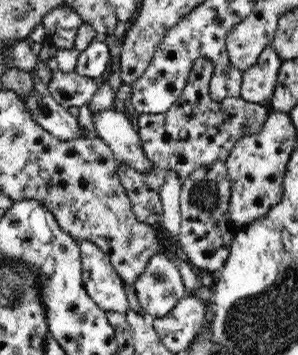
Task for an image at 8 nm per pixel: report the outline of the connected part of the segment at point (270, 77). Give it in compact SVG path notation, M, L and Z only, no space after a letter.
M267 46L257 64L243 72L241 97L246 102L269 106L273 90L277 86L281 59L272 46Z

